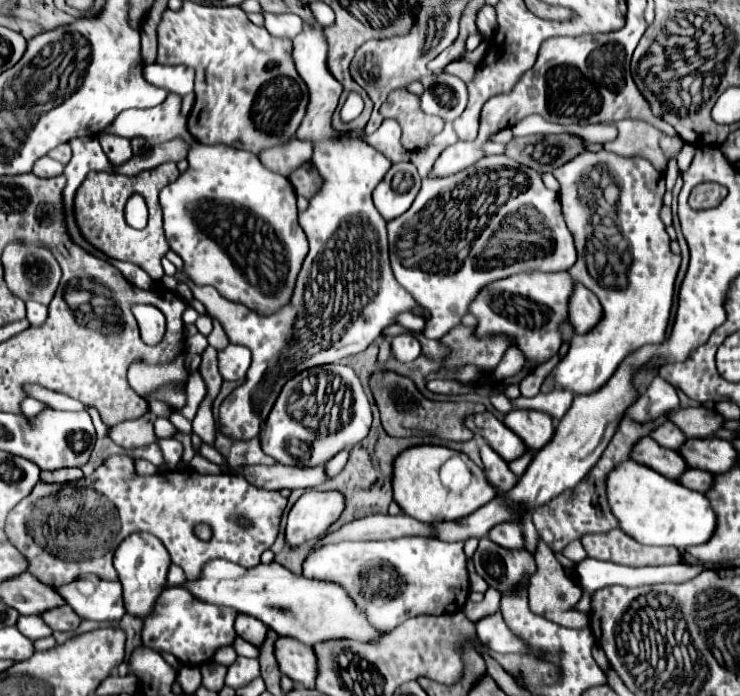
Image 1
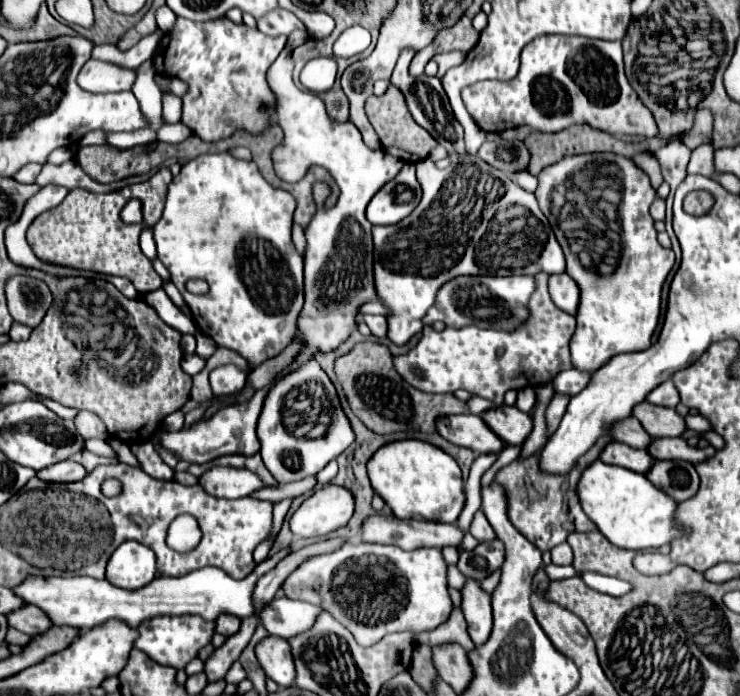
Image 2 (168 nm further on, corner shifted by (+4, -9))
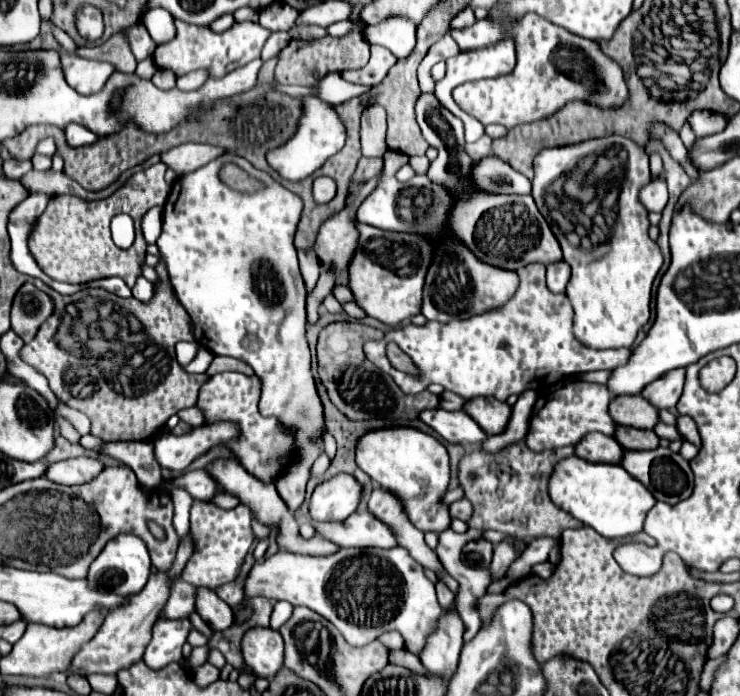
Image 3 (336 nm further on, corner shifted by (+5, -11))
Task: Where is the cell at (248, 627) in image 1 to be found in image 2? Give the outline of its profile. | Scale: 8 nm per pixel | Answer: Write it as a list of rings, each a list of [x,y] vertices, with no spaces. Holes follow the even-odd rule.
[[[219,614],[219,620],[215,620],[215,632],[229,636],[235,634],[235,630],[239,630],[239,624],[241,620],[235,618],[233,614]]]

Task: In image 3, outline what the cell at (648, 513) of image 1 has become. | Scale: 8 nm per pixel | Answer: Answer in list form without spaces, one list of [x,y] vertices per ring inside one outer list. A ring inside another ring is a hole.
[[[570,456],[558,464],[550,478],[550,498],[562,510],[598,530],[604,538],[626,538],[642,532],[646,514],[658,502],[648,488],[632,478],[622,466],[590,464],[580,456]]]

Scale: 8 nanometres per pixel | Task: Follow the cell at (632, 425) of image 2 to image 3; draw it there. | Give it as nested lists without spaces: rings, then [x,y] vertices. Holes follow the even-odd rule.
[[[570,382],[546,396],[540,396],[534,404],[530,428],[526,434],[526,444],[534,452],[562,448],[568,444],[578,444],[586,434],[590,432],[602,432],[606,436],[614,436],[618,424],[612,420],[608,412],[608,392],[602,384],[582,384],[582,382]]]

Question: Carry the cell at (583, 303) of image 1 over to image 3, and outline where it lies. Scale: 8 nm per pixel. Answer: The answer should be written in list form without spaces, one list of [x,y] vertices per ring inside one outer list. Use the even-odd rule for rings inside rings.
[[[562,260],[558,264],[550,264],[548,272],[546,272],[546,284],[550,288],[550,292],[554,294],[564,294],[566,286],[570,280],[570,266]]]

